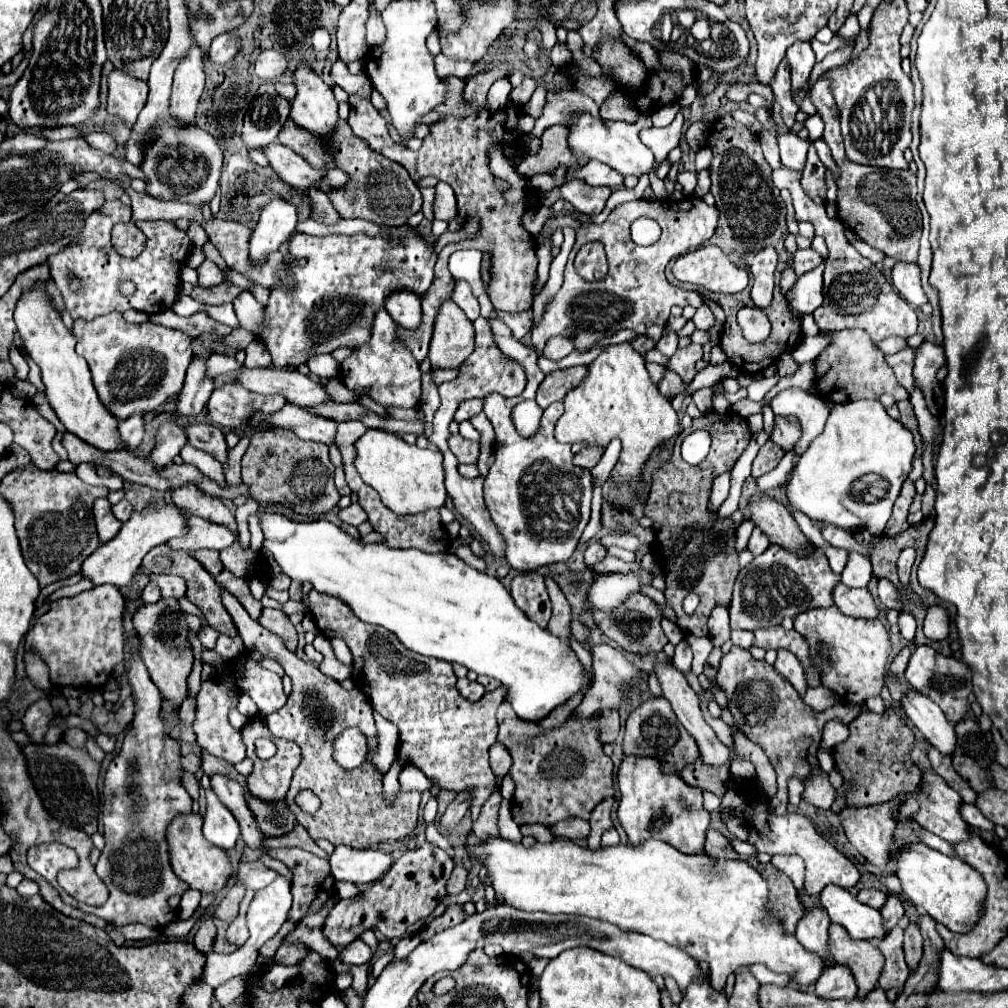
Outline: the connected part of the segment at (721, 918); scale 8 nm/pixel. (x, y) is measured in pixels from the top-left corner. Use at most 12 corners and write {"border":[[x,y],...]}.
{"border":[[665,841],[465,845],[521,911],[667,941],[725,989],[761,963],[809,989],[815,953],[745,861]]}

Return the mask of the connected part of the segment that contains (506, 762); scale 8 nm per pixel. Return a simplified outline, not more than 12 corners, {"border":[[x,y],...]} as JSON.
{"border":[[501,743],[489,749],[489,765],[497,777],[511,767],[511,755]]}

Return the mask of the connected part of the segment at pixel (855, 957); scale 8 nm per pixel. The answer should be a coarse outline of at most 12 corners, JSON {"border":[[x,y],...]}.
{"border":[[831,923],[827,947],[851,967],[861,999],[883,969],[883,955]]}

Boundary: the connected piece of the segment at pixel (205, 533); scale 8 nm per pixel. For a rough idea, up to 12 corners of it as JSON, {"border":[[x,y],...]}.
{"border":[[187,517],[187,535],[167,543],[183,551],[217,549],[235,541],[227,527]]}

